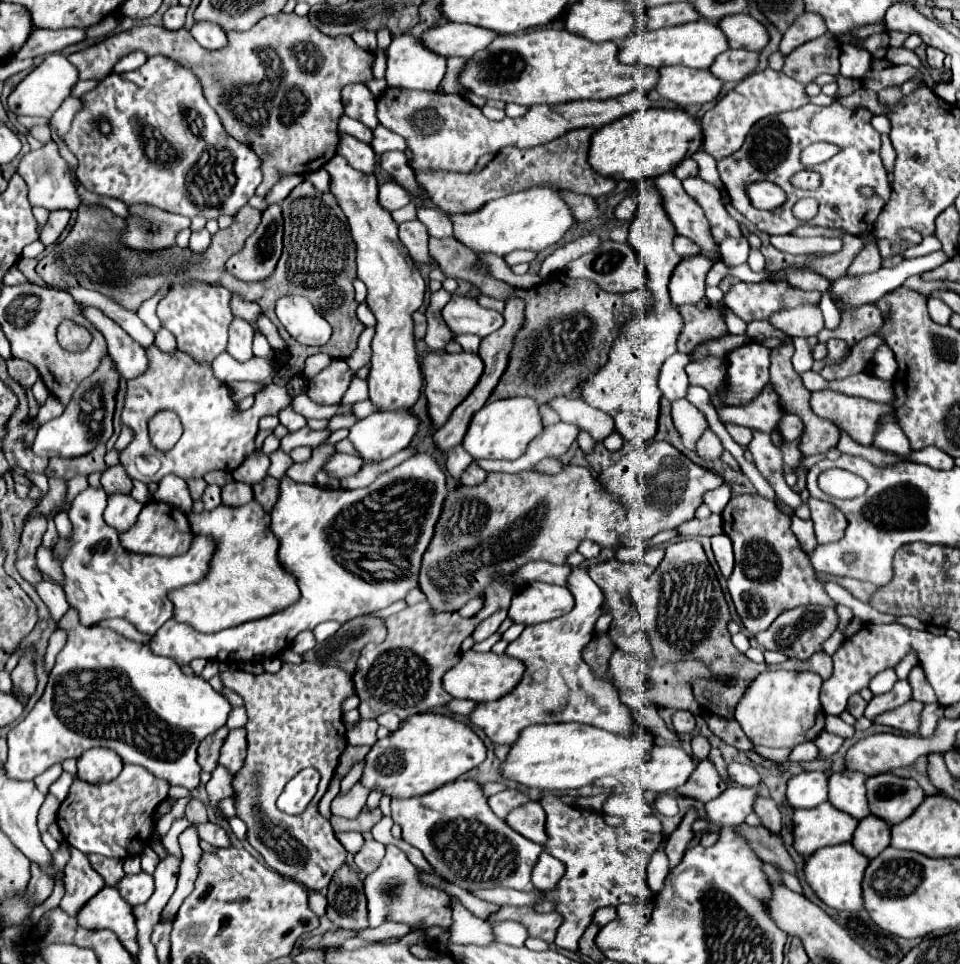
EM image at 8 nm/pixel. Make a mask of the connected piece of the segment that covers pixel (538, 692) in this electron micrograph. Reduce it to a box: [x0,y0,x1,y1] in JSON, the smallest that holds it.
[470,565,640,747]

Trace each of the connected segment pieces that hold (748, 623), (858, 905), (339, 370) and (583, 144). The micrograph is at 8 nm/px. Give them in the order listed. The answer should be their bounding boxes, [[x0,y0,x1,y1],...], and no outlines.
[[722,495,836,635],[804,841,870,911],[308,359,354,405],[416,127,616,215]]

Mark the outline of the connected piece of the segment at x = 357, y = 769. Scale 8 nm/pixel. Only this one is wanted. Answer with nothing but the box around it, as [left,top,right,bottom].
[340,759,364,791]

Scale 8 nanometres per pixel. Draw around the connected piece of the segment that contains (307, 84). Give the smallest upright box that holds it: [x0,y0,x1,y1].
[68,13,374,197]

